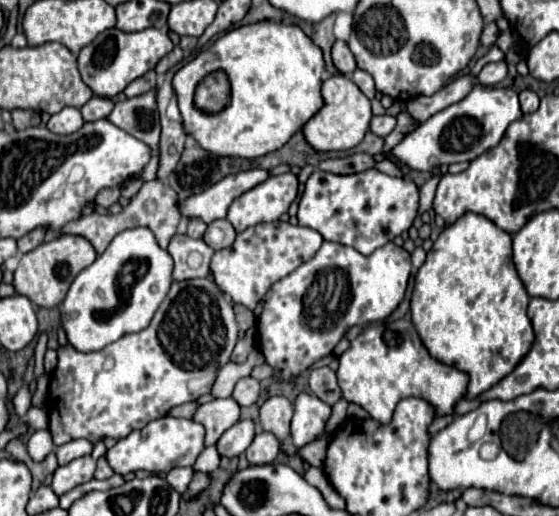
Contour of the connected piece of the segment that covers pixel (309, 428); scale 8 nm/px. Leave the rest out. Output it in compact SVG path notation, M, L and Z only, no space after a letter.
M300 393L294 401L292 417L292 443L304 447L326 431L326 423L332 415L332 407L320 401L316 395Z

